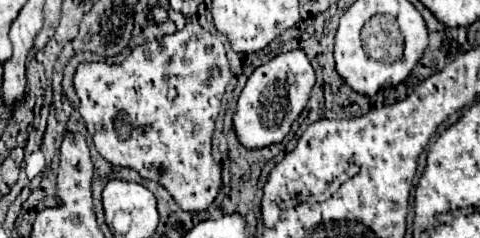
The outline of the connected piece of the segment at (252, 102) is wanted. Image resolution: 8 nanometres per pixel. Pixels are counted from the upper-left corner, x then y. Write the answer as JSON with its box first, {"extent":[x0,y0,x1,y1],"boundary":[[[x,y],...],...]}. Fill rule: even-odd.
{"extent":[233,48,315,148],"boundary":[[[301,48],[283,52],[275,56],[271,62],[259,66],[249,76],[239,96],[237,112],[233,118],[233,126],[241,144],[245,148],[263,148],[281,142],[289,134],[291,124],[299,118],[299,114],[307,106],[313,86],[315,86],[315,72]],[[279,106],[281,110],[277,110]]]}

